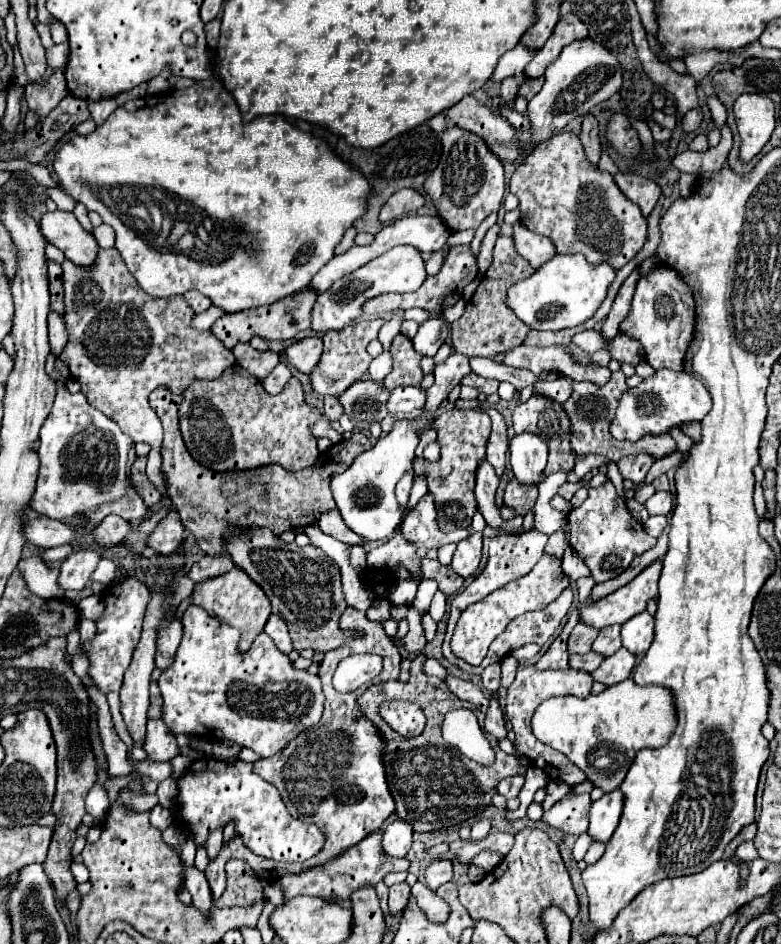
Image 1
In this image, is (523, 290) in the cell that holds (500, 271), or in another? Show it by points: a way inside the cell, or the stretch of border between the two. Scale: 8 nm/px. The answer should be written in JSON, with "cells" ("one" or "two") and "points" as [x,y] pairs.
{"cells":"two","points":[[517,317],[506,305],[508,289],[514,283],[518,283],[518,281],[522,281],[526,277],[531,277],[535,270]]}

